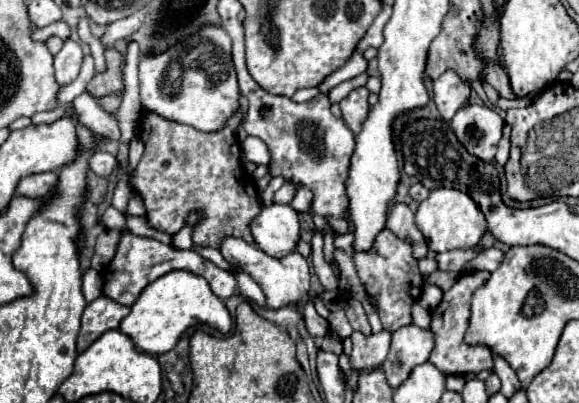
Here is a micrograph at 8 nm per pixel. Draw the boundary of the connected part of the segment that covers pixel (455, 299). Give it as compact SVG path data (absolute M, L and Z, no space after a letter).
M472 271L462 273L452 289L448 289L440 301L440 305L432 311L432 333L434 333L434 349L430 353L430 361L444 373L444 375L466 375L466 373L478 373L482 369L492 369L492 353L490 349L484 349L480 345L466 345L464 333L468 329L470 319L470 299L472 293L488 281L488 271Z

